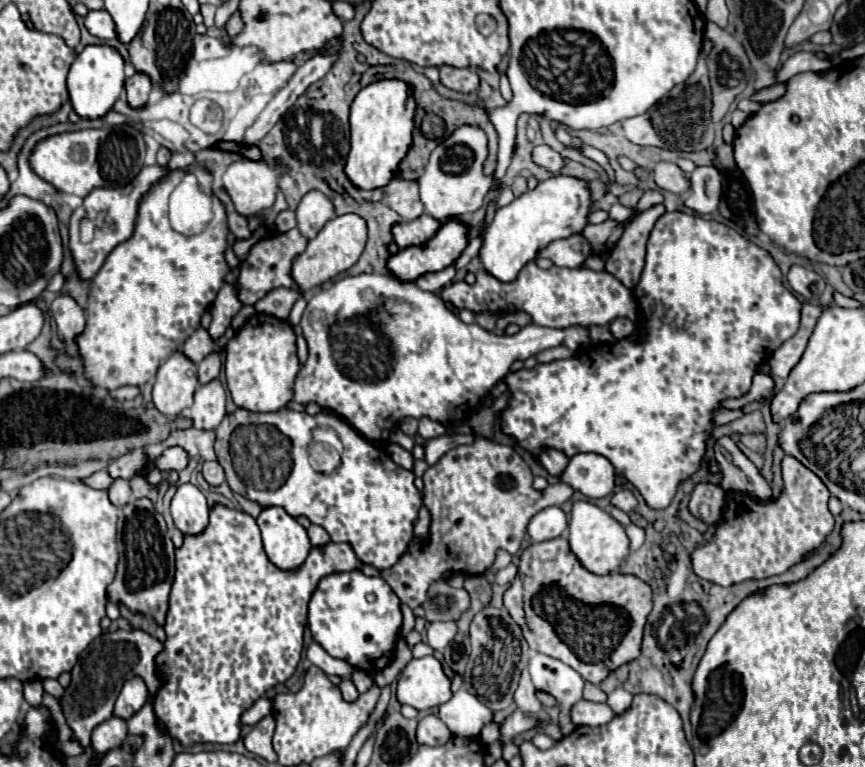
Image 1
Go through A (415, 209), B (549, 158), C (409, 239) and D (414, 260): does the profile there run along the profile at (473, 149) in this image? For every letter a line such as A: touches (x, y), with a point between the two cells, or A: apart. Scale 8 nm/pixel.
A: touches (419, 197)
B: apart
C: touches (432, 217)
D: touches (452, 221)

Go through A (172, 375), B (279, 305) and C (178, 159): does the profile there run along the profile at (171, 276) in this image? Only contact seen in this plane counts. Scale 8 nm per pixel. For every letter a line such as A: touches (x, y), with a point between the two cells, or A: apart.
A: touches (161, 363)
B: apart
C: touches (178, 169)

